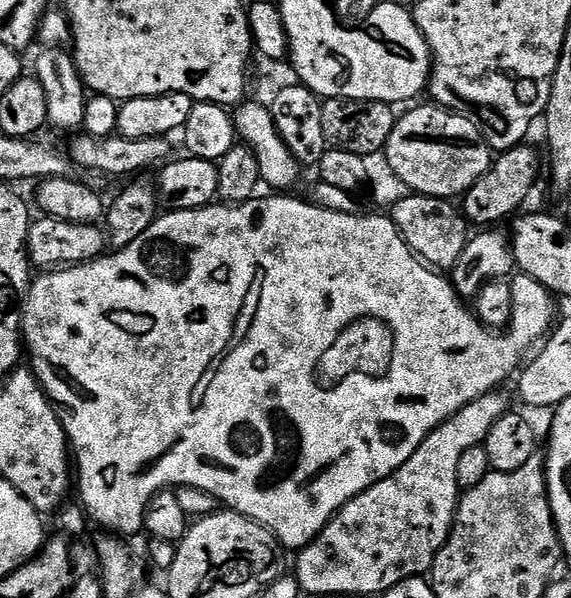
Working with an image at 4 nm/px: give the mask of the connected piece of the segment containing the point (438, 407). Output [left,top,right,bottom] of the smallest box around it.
[27,195,555,551]

